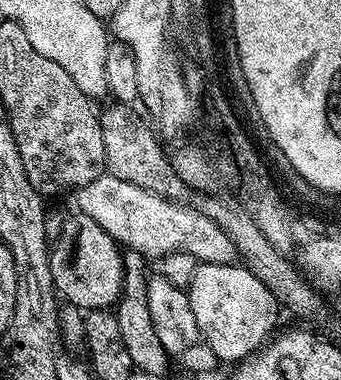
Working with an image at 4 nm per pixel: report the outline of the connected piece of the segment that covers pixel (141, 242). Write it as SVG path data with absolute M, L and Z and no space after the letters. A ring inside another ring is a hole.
M104 173L101 177L91 180L91 184L80 186L75 191L75 198L77 198L76 209L80 213L91 216L91 220L95 220L95 224L99 224L99 228L103 228L103 232L107 232L122 247L139 252L146 259L160 260L168 254L187 252L195 256L198 263L233 264L238 261L237 246L228 239L224 229L219 228L214 220L209 220L207 216L201 215L199 211L180 201L163 199L162 196L147 192L146 189L139 188L136 184L116 179L109 173Z

